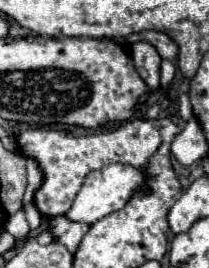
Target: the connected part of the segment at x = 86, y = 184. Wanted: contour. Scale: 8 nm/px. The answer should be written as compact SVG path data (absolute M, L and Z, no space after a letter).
M115 163L115 165L107 165L103 169L91 171L85 177L85 181L83 181L83 185L81 185L81 189L79 189L79 193L75 197L75 201L73 201L73 205L71 205L69 213L67 213L67 219L91 225L97 219L101 219L101 217L105 217L105 215L109 215L113 211L123 209L125 203L131 199L131 195L141 187L145 187L145 173L131 167L131 165Z

